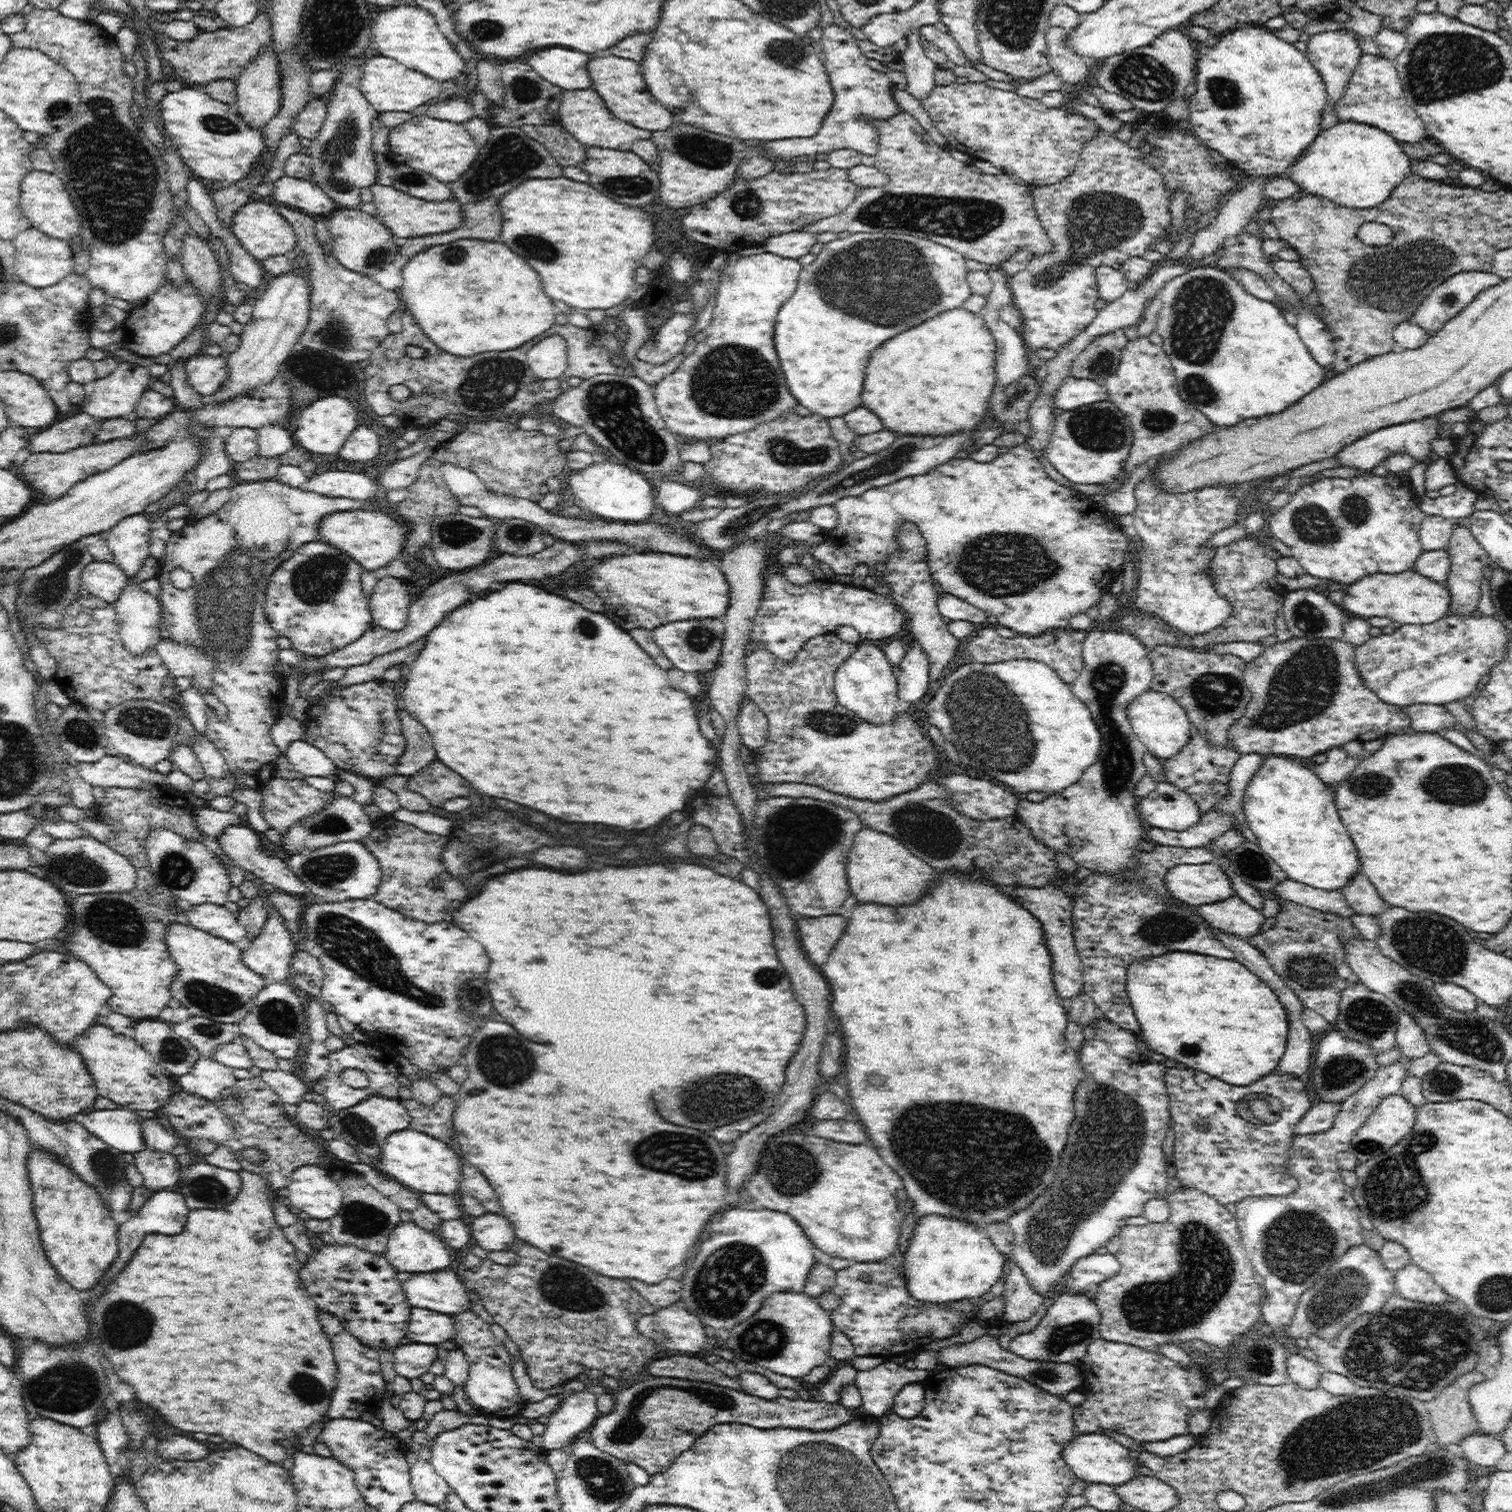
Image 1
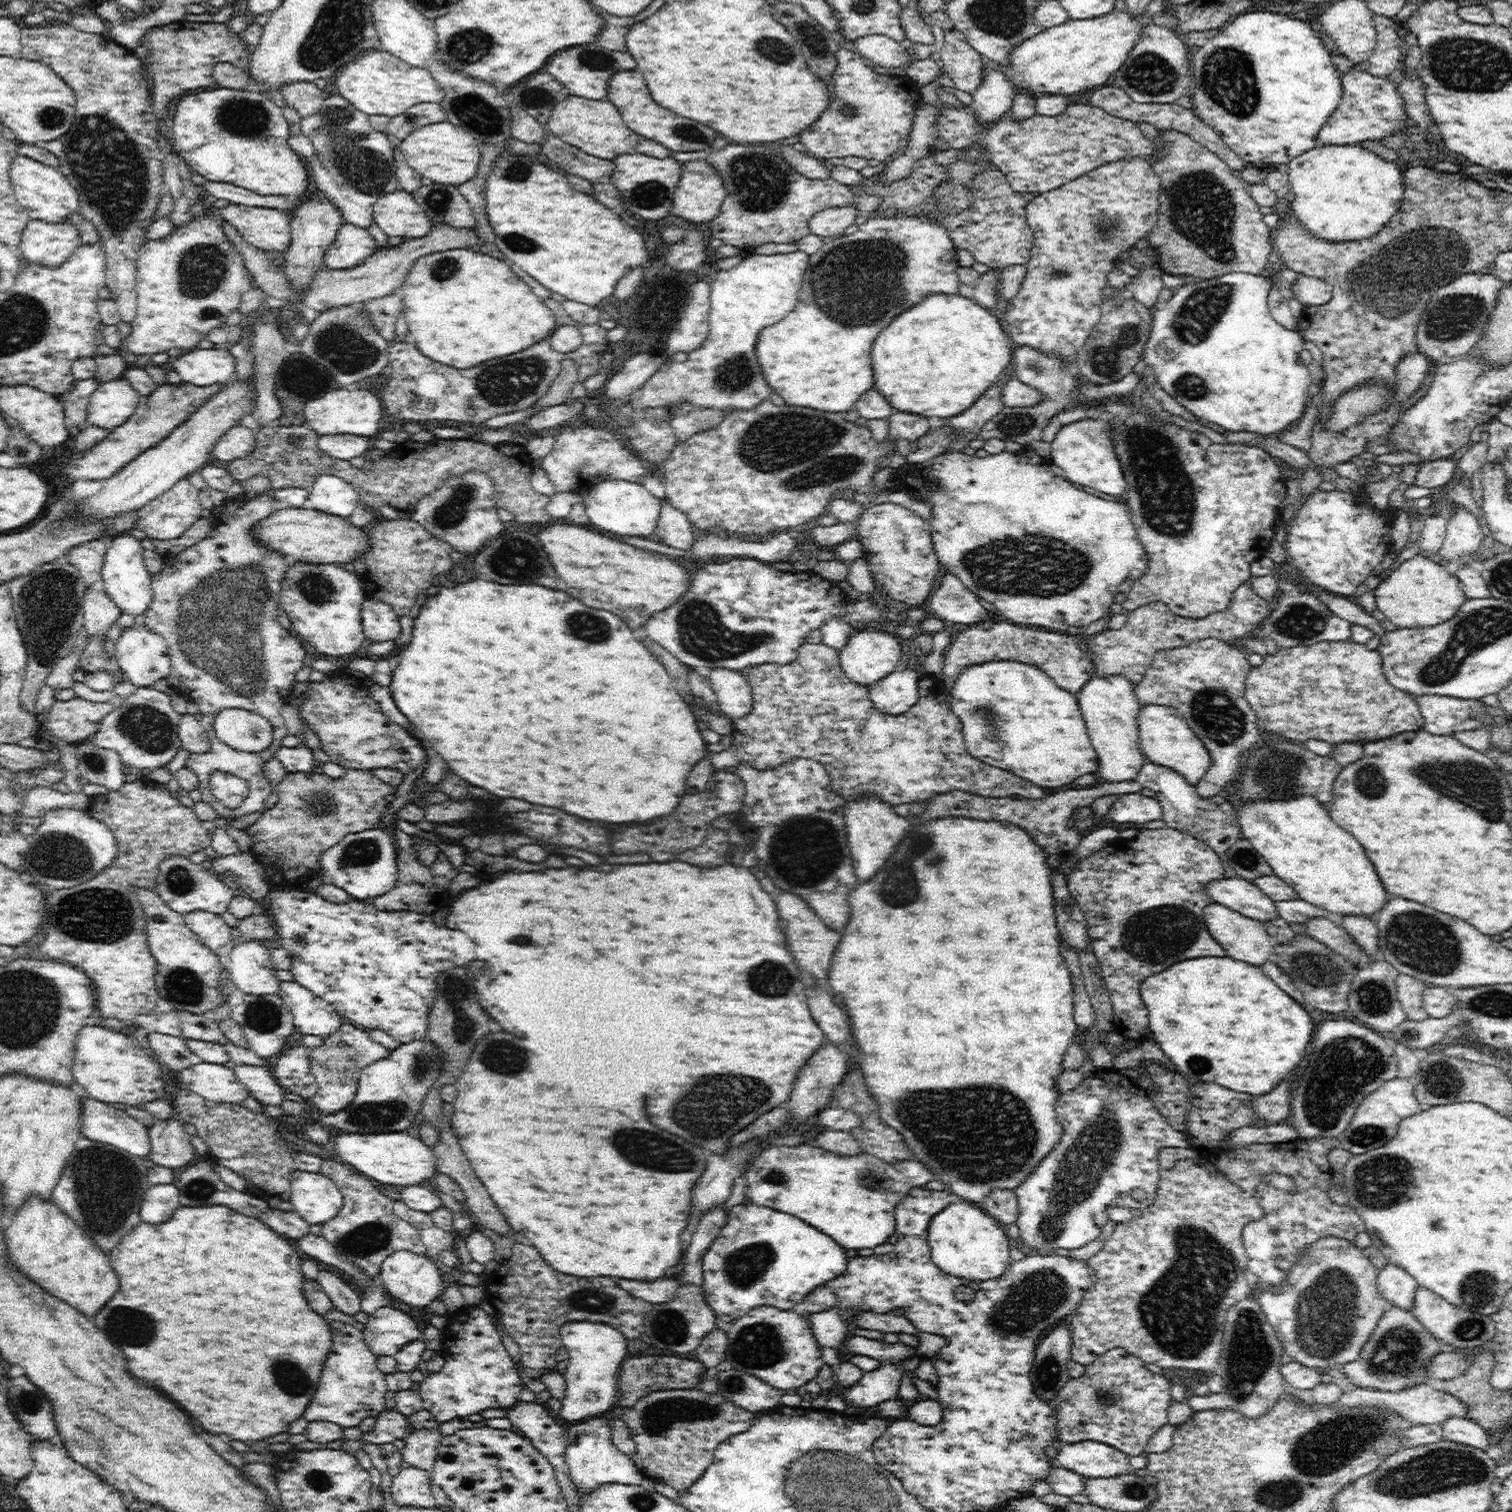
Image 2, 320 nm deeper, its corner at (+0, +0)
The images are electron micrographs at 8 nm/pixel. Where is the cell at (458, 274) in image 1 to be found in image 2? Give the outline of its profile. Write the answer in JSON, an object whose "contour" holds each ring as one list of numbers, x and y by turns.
{"contour":[[469,248,446,250,418,258,400,291,409,338,414,340,424,356,454,368,472,368,484,360,516,354,550,337,558,327,555,314,546,307,544,300,538,300,528,284,520,280,504,260,496,260]]}

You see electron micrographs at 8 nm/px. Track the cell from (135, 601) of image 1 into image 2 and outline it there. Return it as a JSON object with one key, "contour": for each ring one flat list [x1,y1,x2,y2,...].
{"contour":[[134,625,122,631,115,643,114,657,126,680,138,687,152,687,160,678,167,678,171,669,168,645,163,636,152,632,145,625]]}

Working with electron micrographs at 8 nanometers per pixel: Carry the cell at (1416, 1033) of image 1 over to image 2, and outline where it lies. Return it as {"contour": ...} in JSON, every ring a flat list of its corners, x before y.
{"contour":[[1400,973,1395,980,1397,998,1400,1000,1402,1009,1406,1011,1408,1019,1419,1021,1427,1017,1423,1009,1423,993,1425,982,1410,975]]}

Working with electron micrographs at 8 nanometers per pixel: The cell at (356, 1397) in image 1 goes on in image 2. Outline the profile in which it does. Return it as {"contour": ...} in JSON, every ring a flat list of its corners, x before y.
{"contour":[[328,1320,333,1337,328,1358,320,1376,320,1386,316,1396,308,1404,304,1418,335,1422,343,1428,358,1426,361,1420,369,1416,378,1417,385,1410,386,1391,385,1374,376,1367,376,1355,366,1345,363,1332,341,1321]]}

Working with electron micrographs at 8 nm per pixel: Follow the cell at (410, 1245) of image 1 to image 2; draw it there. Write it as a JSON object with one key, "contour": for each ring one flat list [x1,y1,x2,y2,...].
{"contour":[[398,1250,388,1256,382,1264,379,1278,387,1292,396,1300,418,1307,428,1306,442,1293,442,1274,428,1256,420,1256,411,1250]]}

